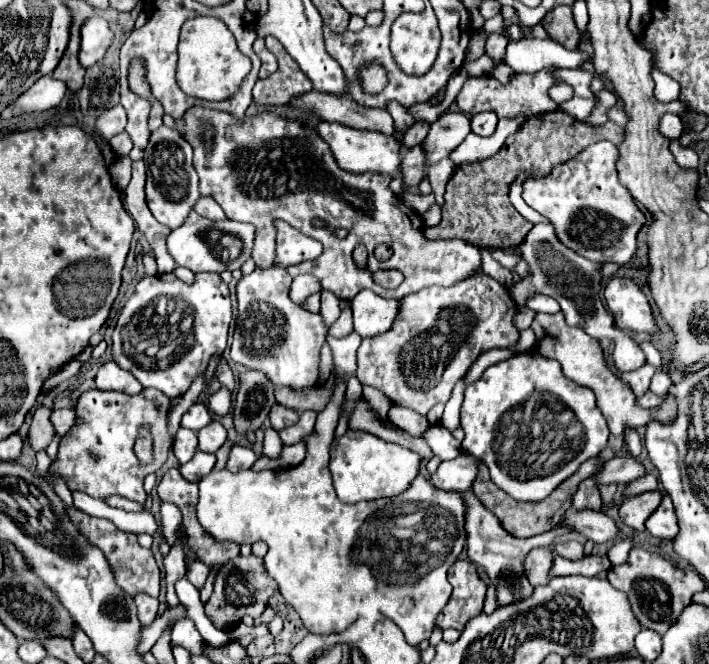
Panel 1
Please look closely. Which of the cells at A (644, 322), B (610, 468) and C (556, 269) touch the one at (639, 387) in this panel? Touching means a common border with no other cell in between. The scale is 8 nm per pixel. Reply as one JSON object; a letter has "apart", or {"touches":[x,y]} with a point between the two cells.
{"A":"apart","B":"apart","C":{"touches":[633,370]}}

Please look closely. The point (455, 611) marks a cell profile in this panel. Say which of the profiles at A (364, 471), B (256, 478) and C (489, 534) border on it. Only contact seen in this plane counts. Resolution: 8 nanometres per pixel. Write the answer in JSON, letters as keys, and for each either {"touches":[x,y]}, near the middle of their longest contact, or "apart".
{"A":"apart","B":{"touches":[450,591]},"C":{"touches":[472,563]}}

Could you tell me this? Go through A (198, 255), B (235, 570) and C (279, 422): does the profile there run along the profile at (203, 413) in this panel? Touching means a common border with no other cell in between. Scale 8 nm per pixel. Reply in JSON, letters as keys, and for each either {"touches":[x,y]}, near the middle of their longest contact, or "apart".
{"A":"apart","B":"apart","C":"apart"}

